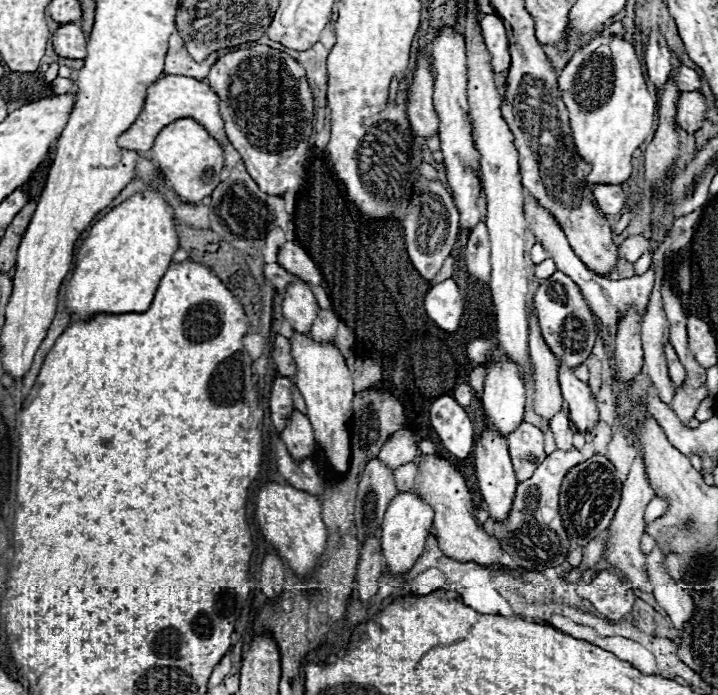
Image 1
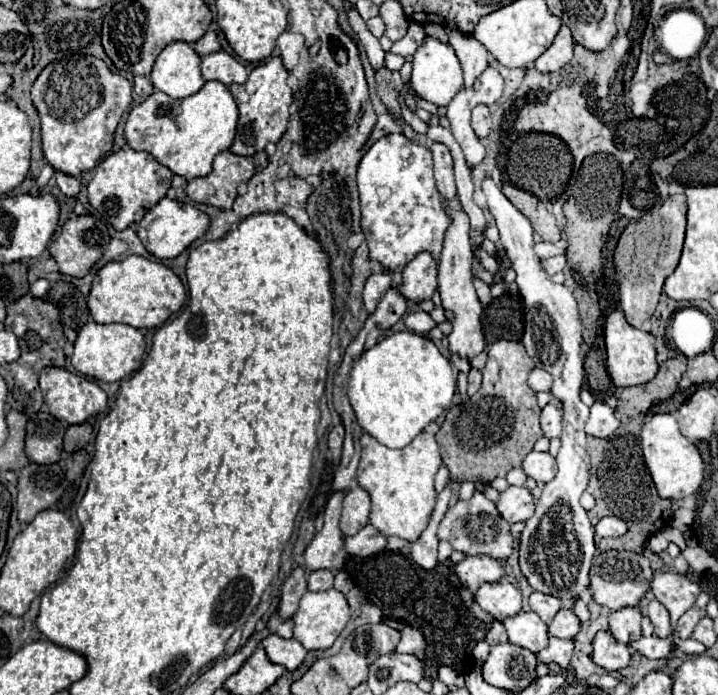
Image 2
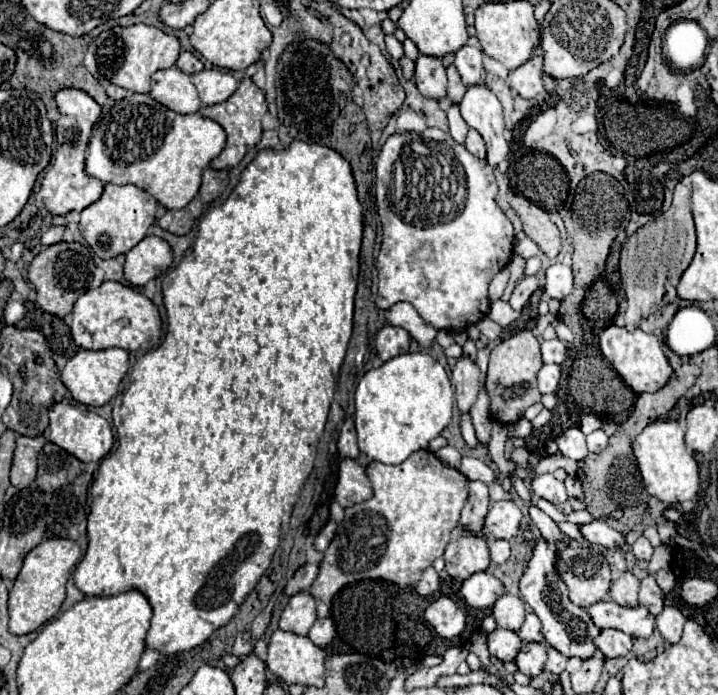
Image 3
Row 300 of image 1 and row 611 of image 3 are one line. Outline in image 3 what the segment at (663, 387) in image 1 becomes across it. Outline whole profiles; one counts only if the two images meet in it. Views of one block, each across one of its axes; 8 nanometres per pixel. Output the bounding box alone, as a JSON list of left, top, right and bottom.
[640,574,664,616]

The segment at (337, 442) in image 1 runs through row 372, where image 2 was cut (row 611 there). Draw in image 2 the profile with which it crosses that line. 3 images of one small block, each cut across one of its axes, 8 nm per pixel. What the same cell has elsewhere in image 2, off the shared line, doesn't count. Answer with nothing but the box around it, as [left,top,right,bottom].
[294,588,350,650]

